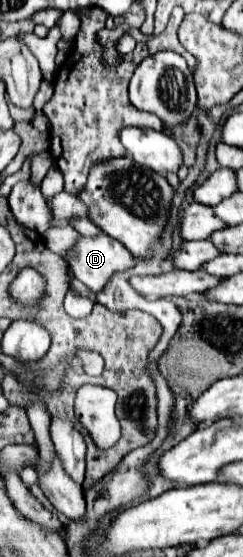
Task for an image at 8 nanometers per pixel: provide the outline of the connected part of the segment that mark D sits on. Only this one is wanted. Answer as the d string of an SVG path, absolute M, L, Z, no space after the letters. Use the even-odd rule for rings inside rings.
M99 233L95 237L79 237L65 259L73 275L83 281L93 293L103 289L105 281L115 271L125 271L135 265L133 255L117 239Z

